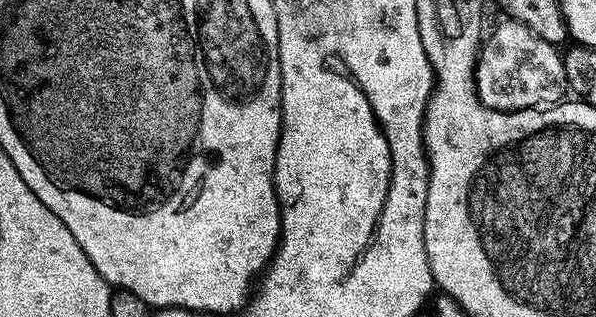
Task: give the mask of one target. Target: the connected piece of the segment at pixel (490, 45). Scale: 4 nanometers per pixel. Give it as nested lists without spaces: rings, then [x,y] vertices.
[[[521,21],[501,22],[489,37],[487,34],[476,59],[476,93],[480,102],[503,113],[517,113],[519,109],[539,109],[565,100],[564,88],[569,88],[570,82],[561,50]]]

